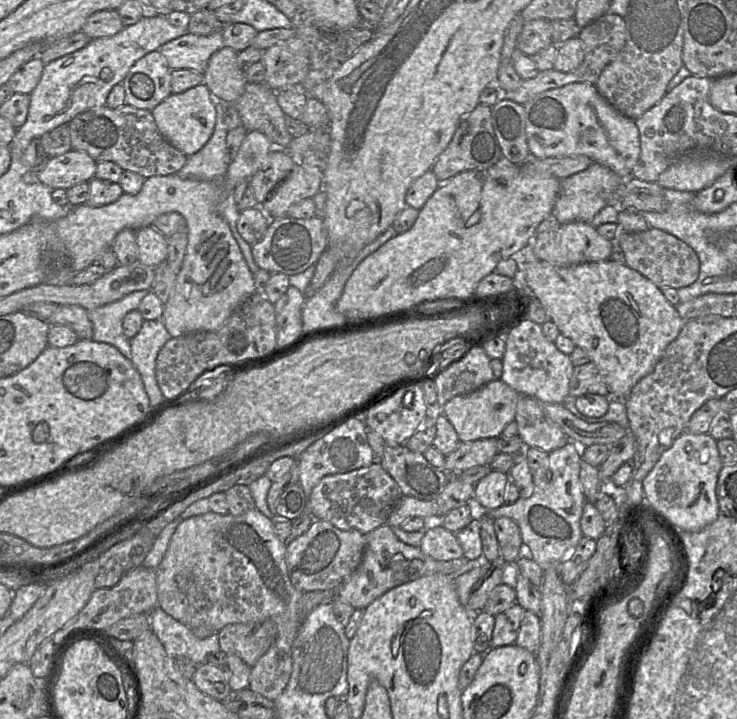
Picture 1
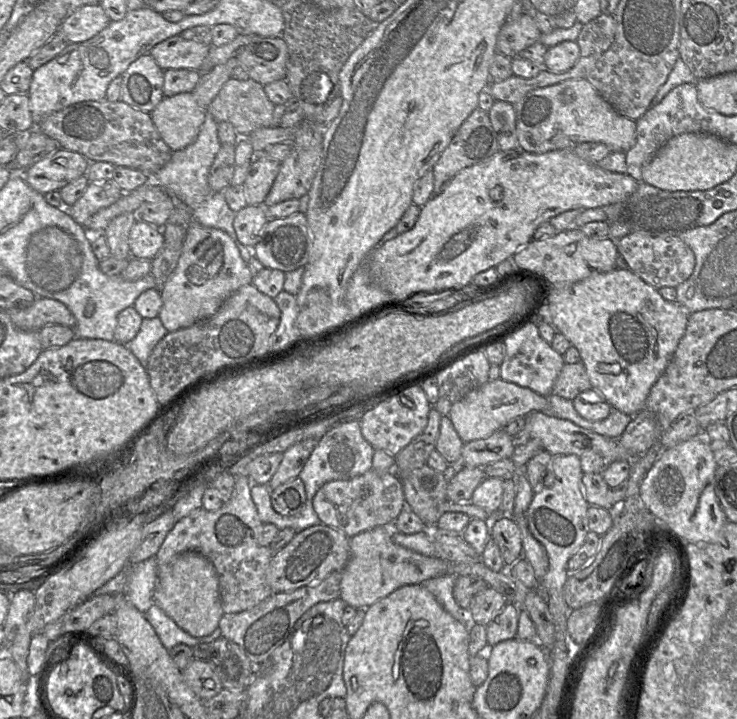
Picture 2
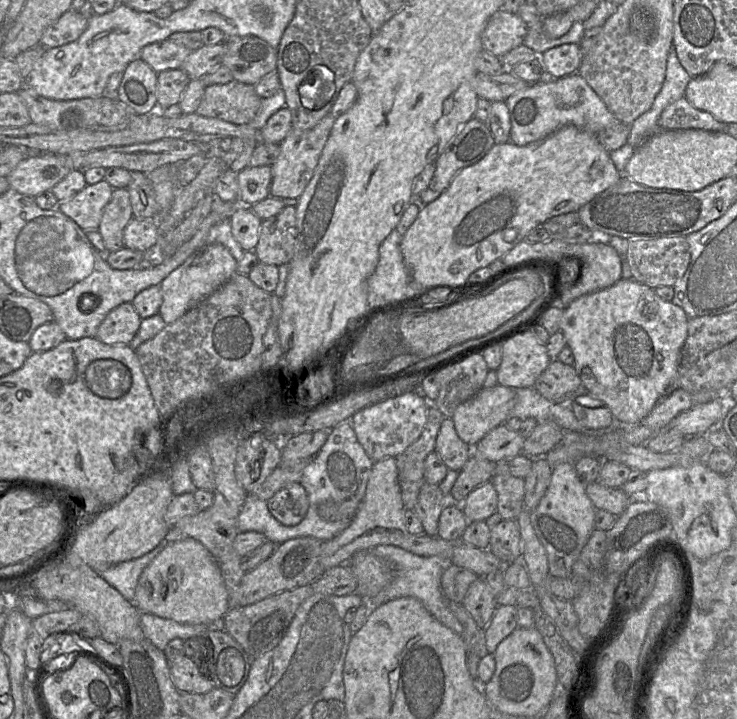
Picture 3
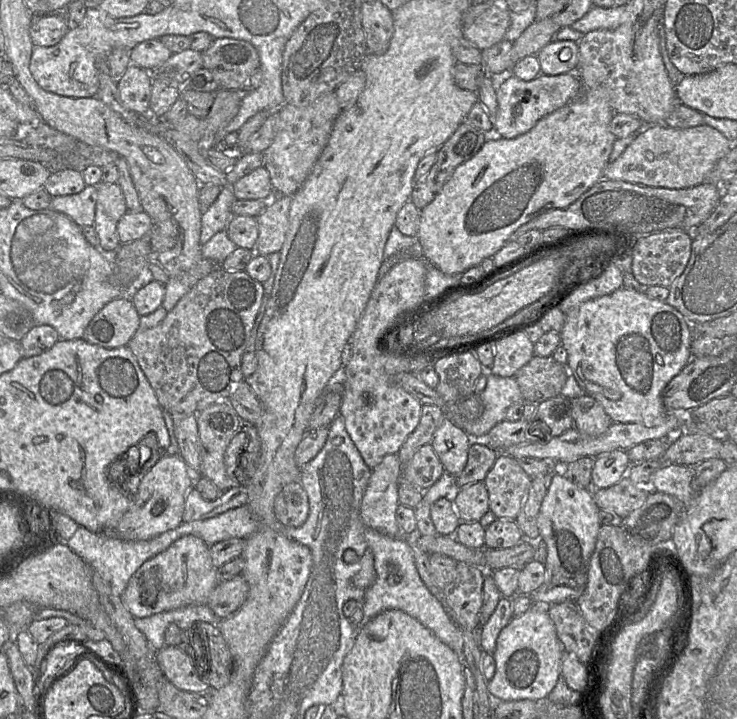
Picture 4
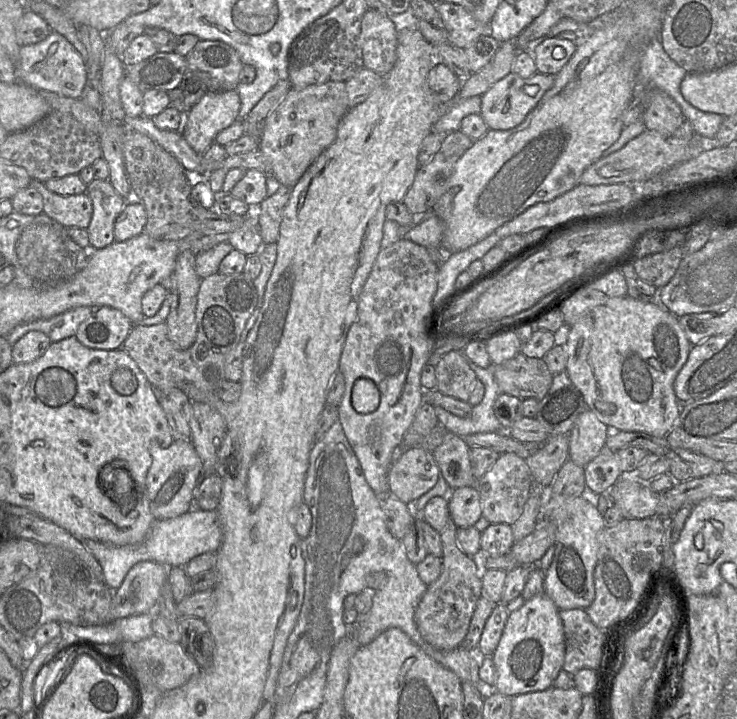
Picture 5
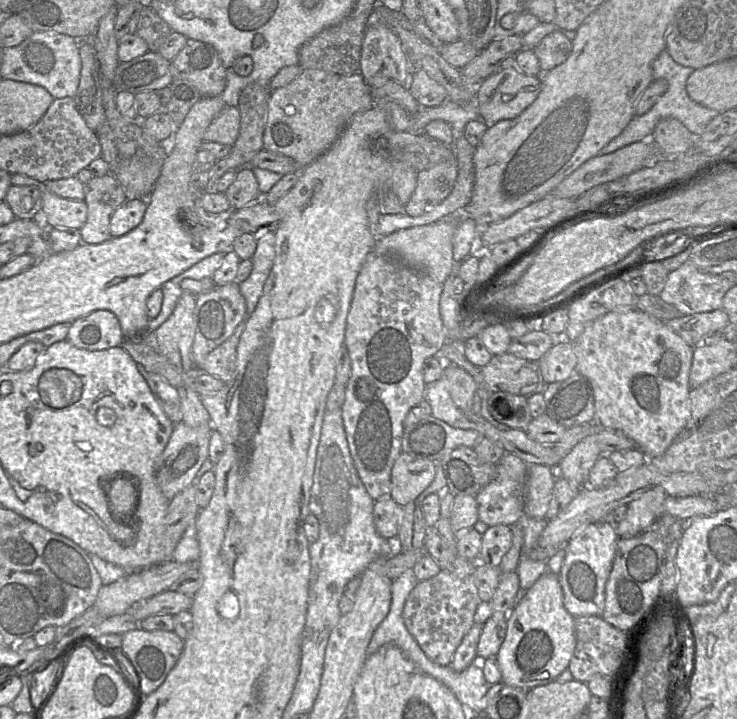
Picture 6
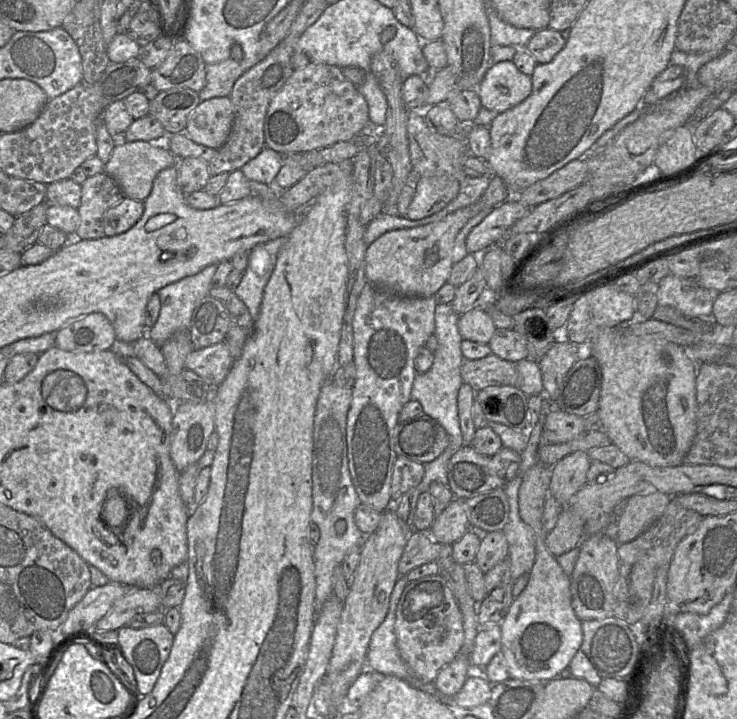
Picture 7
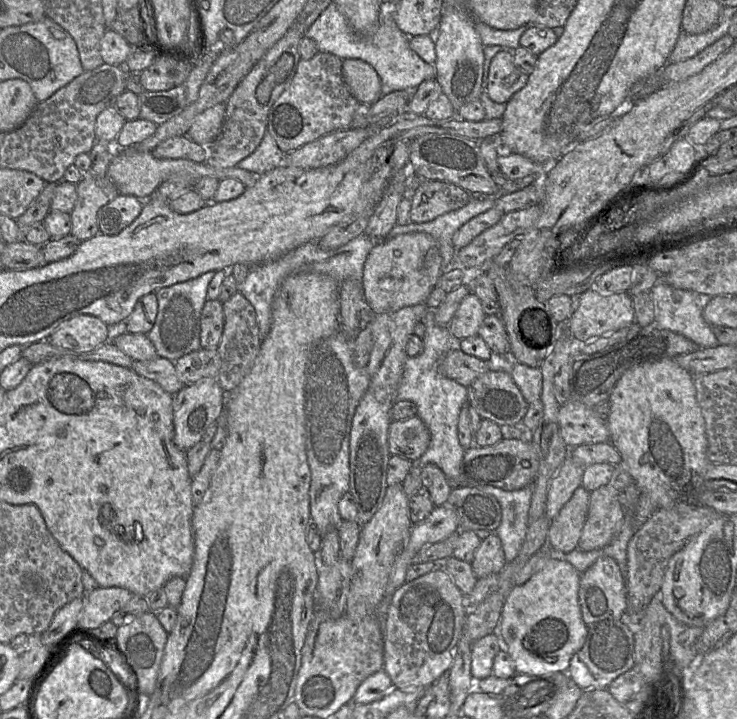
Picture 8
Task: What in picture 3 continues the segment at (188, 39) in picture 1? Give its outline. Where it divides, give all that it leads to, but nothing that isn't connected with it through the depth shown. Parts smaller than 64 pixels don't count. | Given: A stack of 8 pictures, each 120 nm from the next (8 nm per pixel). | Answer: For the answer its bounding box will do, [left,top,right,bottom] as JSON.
[139,39,192,73]

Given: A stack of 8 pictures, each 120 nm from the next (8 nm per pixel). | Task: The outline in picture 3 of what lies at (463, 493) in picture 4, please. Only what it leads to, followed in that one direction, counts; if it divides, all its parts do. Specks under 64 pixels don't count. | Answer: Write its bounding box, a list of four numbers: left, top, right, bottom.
[461,481,498,521]

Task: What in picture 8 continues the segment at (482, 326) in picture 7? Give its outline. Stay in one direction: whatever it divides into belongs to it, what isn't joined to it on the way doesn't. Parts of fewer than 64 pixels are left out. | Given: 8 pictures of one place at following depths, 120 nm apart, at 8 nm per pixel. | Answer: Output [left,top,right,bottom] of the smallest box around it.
[448,292,485,339]

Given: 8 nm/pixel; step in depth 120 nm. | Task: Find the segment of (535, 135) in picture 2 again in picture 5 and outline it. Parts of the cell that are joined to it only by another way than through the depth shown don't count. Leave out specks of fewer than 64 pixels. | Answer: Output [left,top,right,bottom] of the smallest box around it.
[480,72,554,130]

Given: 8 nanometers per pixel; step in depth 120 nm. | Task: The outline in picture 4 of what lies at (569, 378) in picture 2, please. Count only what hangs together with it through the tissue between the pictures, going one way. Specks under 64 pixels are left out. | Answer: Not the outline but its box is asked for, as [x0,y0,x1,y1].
[513,356,569,404]

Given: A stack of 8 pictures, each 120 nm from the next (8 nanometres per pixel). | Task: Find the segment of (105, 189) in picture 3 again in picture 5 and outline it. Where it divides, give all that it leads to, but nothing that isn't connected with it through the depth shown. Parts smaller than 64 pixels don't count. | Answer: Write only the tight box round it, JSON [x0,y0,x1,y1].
[30,179,93,228]

